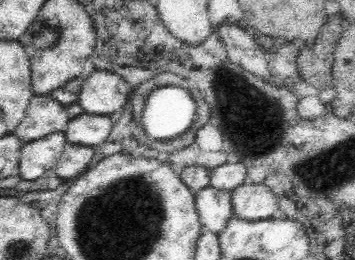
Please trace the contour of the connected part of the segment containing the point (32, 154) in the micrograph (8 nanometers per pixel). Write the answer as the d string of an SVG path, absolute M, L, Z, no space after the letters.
M56 132L25 143L21 148L17 180L43 180L46 170L56 164L66 144L65 134Z

